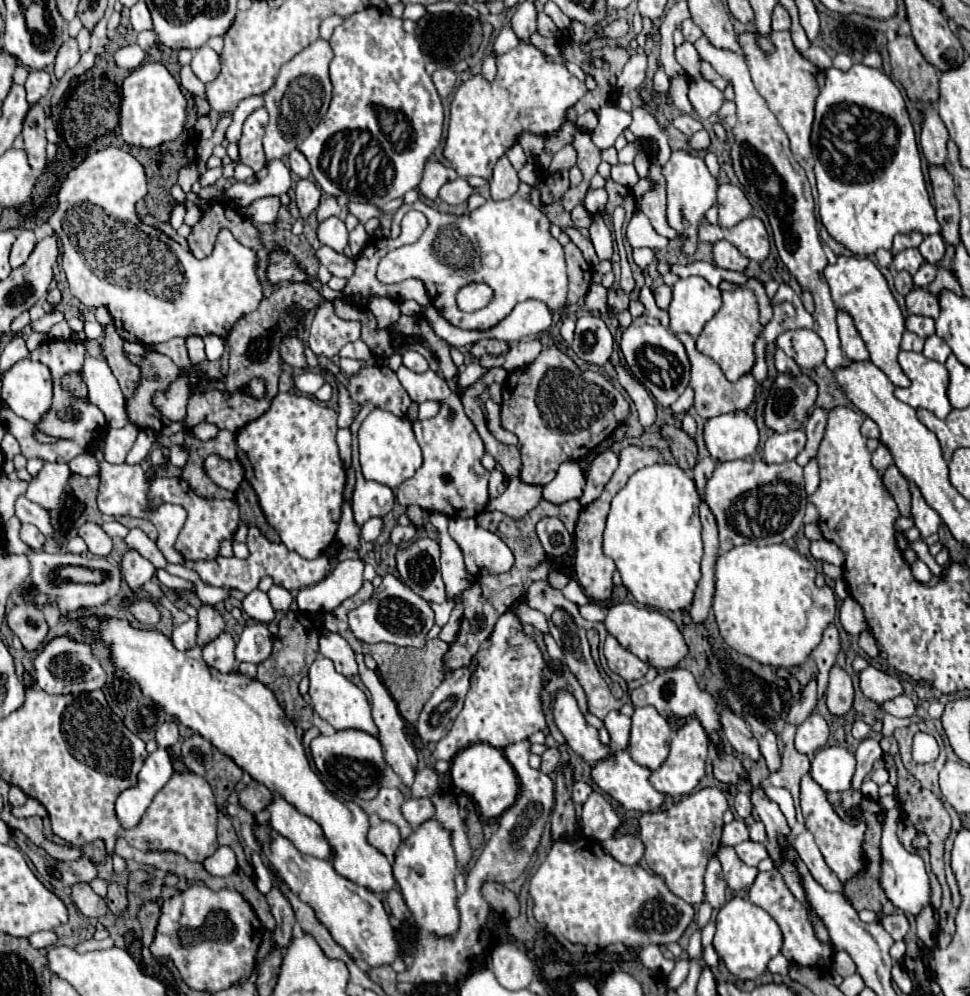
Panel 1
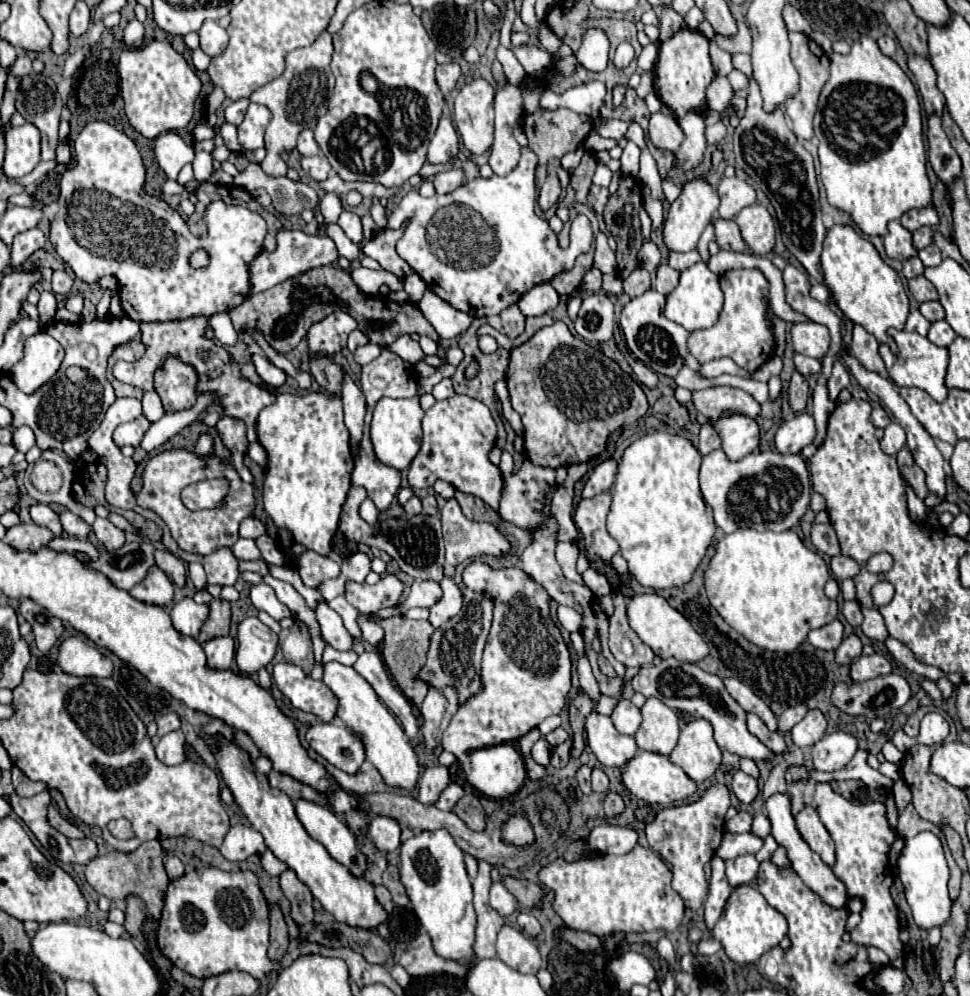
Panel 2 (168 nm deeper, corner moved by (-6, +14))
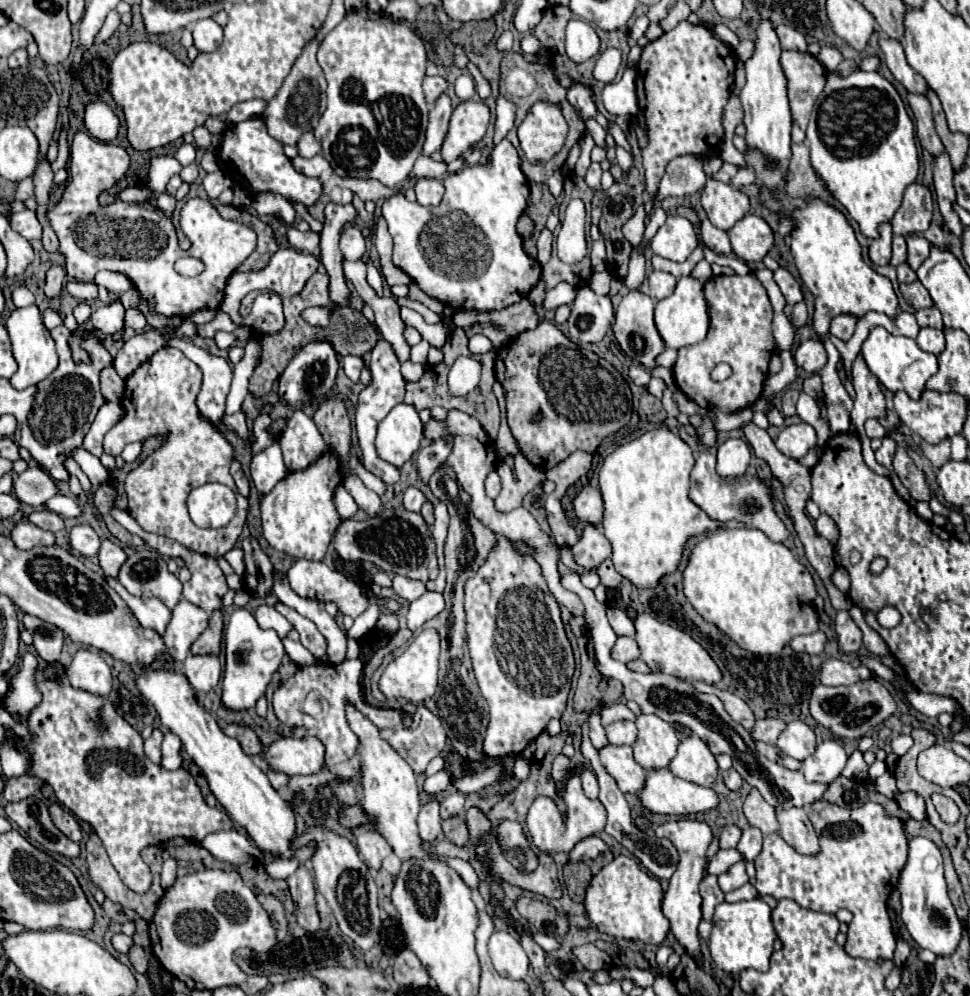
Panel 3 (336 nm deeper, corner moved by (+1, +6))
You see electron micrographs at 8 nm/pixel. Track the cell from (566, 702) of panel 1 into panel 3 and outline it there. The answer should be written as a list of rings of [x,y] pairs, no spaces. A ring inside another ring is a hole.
[[[610,744],[600,750],[600,760],[624,794],[642,792],[644,780],[646,780],[646,770],[634,760],[630,746],[612,746]]]

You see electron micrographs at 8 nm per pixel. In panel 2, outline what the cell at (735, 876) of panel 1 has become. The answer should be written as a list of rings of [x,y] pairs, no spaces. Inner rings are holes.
[[[743,854],[737,856],[735,860],[727,860],[727,880],[731,886],[741,886],[749,884],[759,870],[759,862],[755,860],[753,854]]]

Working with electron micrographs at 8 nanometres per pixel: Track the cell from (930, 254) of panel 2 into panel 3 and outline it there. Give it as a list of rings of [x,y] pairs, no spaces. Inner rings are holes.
[[[916,234],[916,236],[906,236],[906,244],[908,244],[908,264],[912,270],[918,270],[918,266],[928,258],[930,254],[930,244],[928,240],[924,240],[924,236]]]

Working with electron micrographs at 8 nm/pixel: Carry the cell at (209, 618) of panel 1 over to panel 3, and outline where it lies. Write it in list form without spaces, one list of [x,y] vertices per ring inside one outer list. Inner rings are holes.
[[[214,610],[210,614],[210,624],[208,628],[198,636],[198,640],[192,644],[192,654],[220,654],[220,642],[222,642],[222,632],[224,627],[224,618],[220,610]]]

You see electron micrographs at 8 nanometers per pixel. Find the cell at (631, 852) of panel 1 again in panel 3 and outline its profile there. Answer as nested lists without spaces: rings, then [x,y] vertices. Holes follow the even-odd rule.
[[[590,836],[590,838],[584,838],[580,840],[568,854],[568,860],[570,862],[586,862],[586,860],[592,860],[596,858],[598,854],[606,852],[608,850],[608,844],[598,838],[598,836]]]

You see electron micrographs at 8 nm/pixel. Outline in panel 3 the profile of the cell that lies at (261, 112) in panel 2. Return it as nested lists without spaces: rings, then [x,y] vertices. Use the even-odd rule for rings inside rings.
[[[252,118],[230,126],[222,134],[222,142],[218,146],[218,160],[220,160],[220,168],[230,170],[226,174],[234,182],[242,184],[252,196],[258,196],[262,192],[274,192],[280,194],[284,200],[300,202],[306,208],[314,206],[322,196],[322,180],[308,178],[294,170],[290,158],[286,158],[282,150],[282,144],[268,134],[262,118]]]

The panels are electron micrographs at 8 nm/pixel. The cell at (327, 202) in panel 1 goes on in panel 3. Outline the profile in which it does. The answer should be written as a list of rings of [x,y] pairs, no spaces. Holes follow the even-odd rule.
[[[294,226],[288,228],[286,236],[288,236],[290,246],[296,248],[296,250],[302,250],[302,252],[314,252],[318,248],[318,244],[320,244],[318,234],[314,234],[314,232],[298,232]]]

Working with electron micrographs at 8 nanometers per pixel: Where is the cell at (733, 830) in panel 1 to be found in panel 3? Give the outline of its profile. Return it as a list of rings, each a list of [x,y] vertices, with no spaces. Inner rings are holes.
[[[726,826],[720,834],[720,848],[736,848],[738,840],[740,840],[740,828],[738,826]]]

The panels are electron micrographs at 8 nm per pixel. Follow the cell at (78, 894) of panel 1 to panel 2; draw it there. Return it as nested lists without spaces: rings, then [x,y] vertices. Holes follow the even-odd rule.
[[[151,840],[151,842],[143,842],[135,852],[131,854],[123,854],[123,852],[109,852],[105,856],[97,856],[95,860],[91,860],[85,866],[85,878],[89,882],[89,886],[101,894],[107,896],[111,900],[117,898],[125,898],[129,894],[141,896],[145,900],[145,904],[149,906],[149,916],[153,920],[159,920],[161,910],[163,910],[163,898],[165,898],[165,890],[169,886],[169,878],[165,874],[165,868],[161,864],[161,844],[159,840]]]

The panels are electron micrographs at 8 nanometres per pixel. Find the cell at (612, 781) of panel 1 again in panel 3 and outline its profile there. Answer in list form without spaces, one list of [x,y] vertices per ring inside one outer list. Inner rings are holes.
[[[668,768],[650,772],[640,794],[642,804],[654,814],[702,814],[716,810],[720,800],[712,788],[676,778]]]

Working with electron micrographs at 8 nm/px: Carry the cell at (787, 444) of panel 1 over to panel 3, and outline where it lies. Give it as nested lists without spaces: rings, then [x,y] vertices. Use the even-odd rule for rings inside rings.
[[[798,422],[798,424],[788,426],[780,432],[780,436],[776,440],[776,446],[784,456],[790,456],[790,458],[798,460],[798,458],[806,456],[810,448],[816,446],[816,432],[810,424]]]

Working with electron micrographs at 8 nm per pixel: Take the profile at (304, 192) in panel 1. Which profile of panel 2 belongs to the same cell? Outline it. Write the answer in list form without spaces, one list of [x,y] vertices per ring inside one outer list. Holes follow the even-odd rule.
[[[323,154],[303,158],[303,160],[301,160],[301,166],[303,166],[303,170],[305,170],[315,182],[325,180],[327,174],[329,174],[329,170],[331,170],[331,166],[329,166],[329,162],[327,162],[327,158],[325,158]]]

